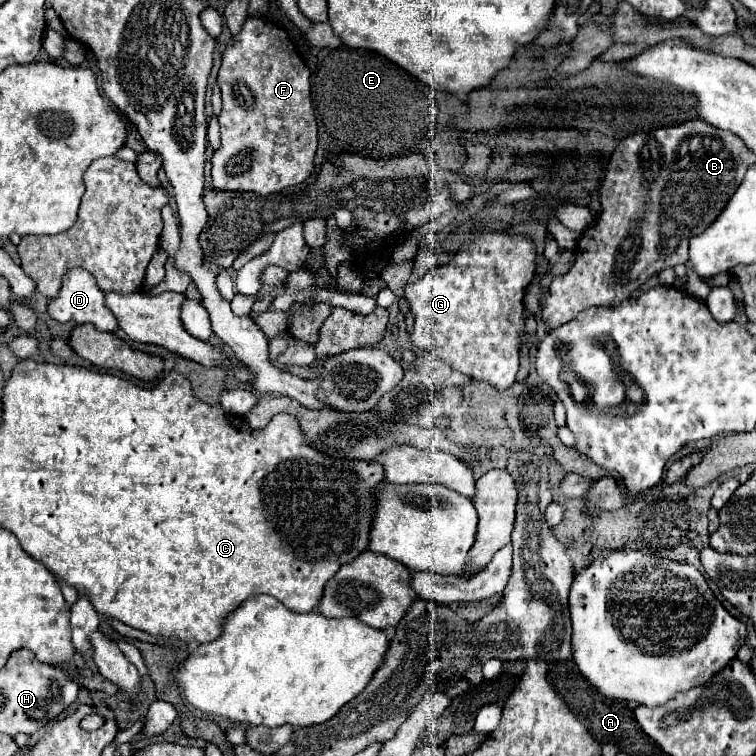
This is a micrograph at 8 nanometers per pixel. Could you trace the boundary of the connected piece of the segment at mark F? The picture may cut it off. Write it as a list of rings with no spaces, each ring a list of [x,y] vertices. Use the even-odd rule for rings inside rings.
[[[249,17],[235,35],[225,53],[217,75],[223,109],[219,113],[221,147],[211,159],[213,189],[221,191],[255,191],[269,195],[303,183],[313,173],[317,151],[317,119],[311,103],[311,73],[295,51],[287,33],[261,17]]]

